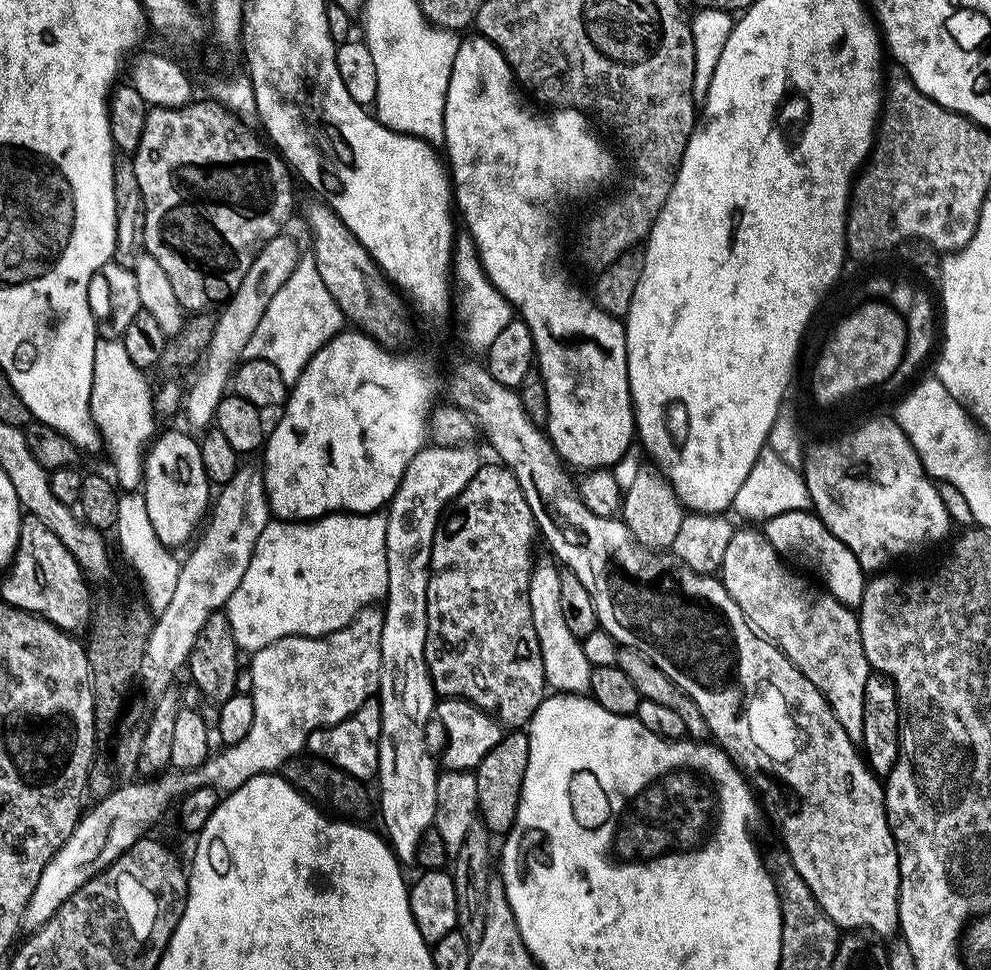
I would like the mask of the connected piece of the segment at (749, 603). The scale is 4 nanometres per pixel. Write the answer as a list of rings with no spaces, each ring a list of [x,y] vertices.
[[[744,526],[748,528],[737,527],[732,533],[730,538],[730,546],[726,546],[726,558],[722,558],[722,566],[720,567],[718,576],[722,581],[725,590],[730,594],[730,598],[734,598],[734,602],[742,610],[742,614],[748,623],[764,637],[765,640],[771,640],[781,652],[784,653],[784,657],[794,665],[798,671],[806,677],[812,685],[818,689],[824,696],[824,701],[830,706],[830,710],[834,714],[834,718],[838,718],[838,722],[842,726],[842,730],[846,730],[846,734],[854,741],[863,741],[864,735],[862,734],[862,722],[864,721],[864,699],[866,698],[866,678],[870,675],[870,669],[868,666],[868,659],[866,658],[866,650],[862,650],[862,634],[860,633],[860,622],[857,613],[853,609],[848,608],[845,604],[840,602],[838,598],[834,598],[826,591],[819,583],[807,580],[807,575],[801,574],[799,571],[793,570],[780,555],[774,550],[774,546],[770,546],[770,542],[764,537],[763,531],[754,529],[752,526]]]

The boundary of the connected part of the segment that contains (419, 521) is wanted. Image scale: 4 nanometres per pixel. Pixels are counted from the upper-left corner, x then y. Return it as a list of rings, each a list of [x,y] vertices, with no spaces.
[[[463,444],[462,446],[425,446],[421,448],[418,454],[414,454],[414,458],[410,462],[410,466],[406,466],[406,470],[402,474],[402,482],[398,486],[398,490],[388,501],[386,505],[386,570],[388,571],[388,594],[382,604],[384,621],[382,622],[382,666],[380,667],[380,687],[378,689],[378,699],[380,701],[380,709],[382,710],[382,734],[378,742],[378,781],[380,780],[380,820],[384,823],[382,827],[383,835],[386,837],[389,844],[392,846],[393,852],[396,854],[397,860],[401,865],[410,866],[416,864],[416,855],[418,854],[418,846],[422,842],[422,834],[426,834],[428,828],[433,827],[432,819],[436,813],[436,803],[434,802],[434,790],[436,789],[436,777],[438,775],[438,764],[432,761],[432,756],[428,753],[428,744],[424,739],[428,736],[428,719],[431,721],[434,716],[434,709],[438,703],[436,691],[432,689],[432,679],[428,673],[426,666],[426,634],[428,633],[428,578],[432,566],[432,547],[434,546],[434,538],[436,537],[437,528],[441,527],[442,517],[445,515],[446,509],[455,500],[457,494],[467,486],[470,478],[474,478],[474,474],[482,466],[482,459],[475,452],[475,447]]]

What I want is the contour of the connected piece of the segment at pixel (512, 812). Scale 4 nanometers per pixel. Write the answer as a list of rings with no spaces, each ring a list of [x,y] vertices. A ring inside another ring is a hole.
[[[508,730],[501,735],[498,746],[494,746],[494,750],[490,750],[490,754],[486,754],[486,758],[482,758],[480,765],[474,769],[478,782],[478,816],[490,833],[507,834],[514,827],[529,758],[527,731]]]

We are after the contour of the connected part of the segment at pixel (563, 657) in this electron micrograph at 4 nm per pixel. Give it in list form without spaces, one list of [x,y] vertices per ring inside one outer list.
[[[537,559],[530,574],[530,618],[534,618],[534,634],[538,634],[538,646],[542,650],[544,683],[556,694],[584,694],[590,686],[593,666],[583,653],[581,637],[570,634],[566,617],[562,615],[560,582],[561,569],[557,561]]]

